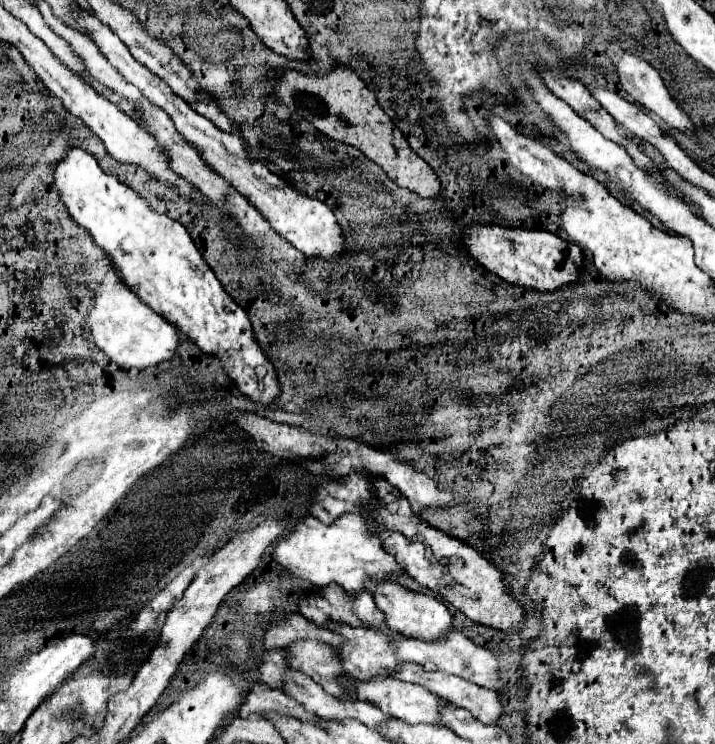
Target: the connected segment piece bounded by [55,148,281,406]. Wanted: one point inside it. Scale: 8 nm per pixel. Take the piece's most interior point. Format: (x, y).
(155, 255)

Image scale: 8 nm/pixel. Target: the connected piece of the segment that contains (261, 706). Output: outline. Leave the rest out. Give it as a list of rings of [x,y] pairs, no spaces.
[[[249,682],[245,688],[245,700],[239,706],[237,714],[241,718],[247,718],[249,714],[259,714],[259,712],[267,712],[267,710],[275,710],[279,714],[287,714],[287,716],[299,718],[303,722],[319,722],[321,720],[315,714],[309,714],[307,710],[303,710],[303,706],[299,706],[293,698],[287,698],[283,694],[283,690],[271,688],[263,682]]]

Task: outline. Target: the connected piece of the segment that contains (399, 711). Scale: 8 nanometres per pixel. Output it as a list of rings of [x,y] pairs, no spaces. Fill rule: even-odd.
[[[393,676],[387,678],[373,678],[369,682],[353,682],[353,690],[355,690],[355,698],[357,700],[369,700],[371,704],[379,706],[387,716],[399,718],[403,722],[409,724],[421,724],[421,722],[439,722],[439,706],[443,704],[435,694],[423,690],[421,686],[409,684],[409,682],[401,682]]]

